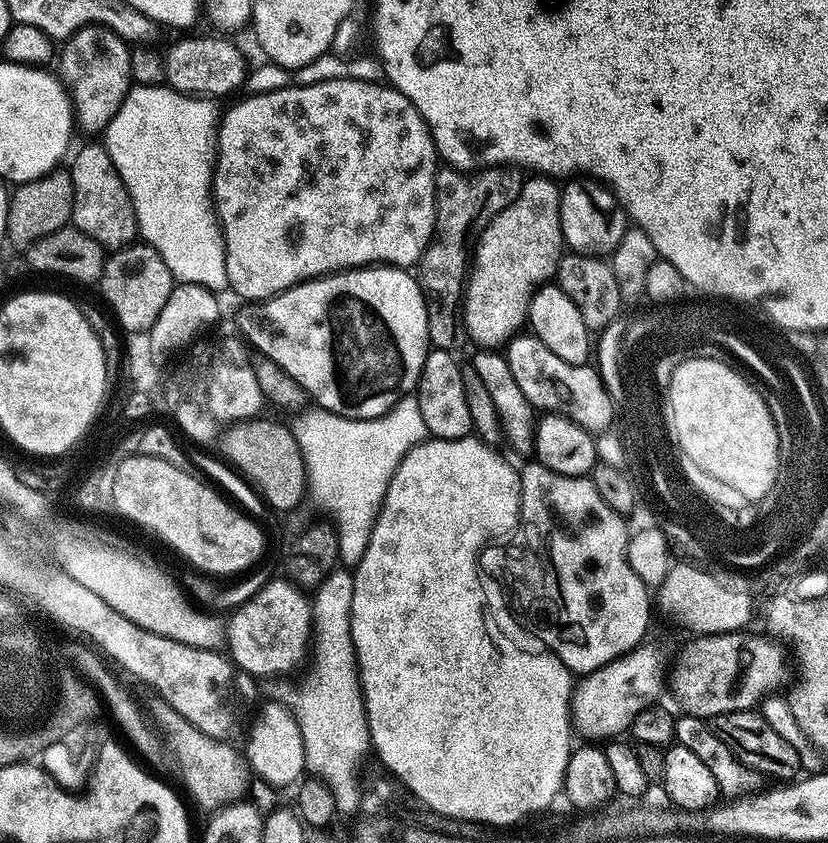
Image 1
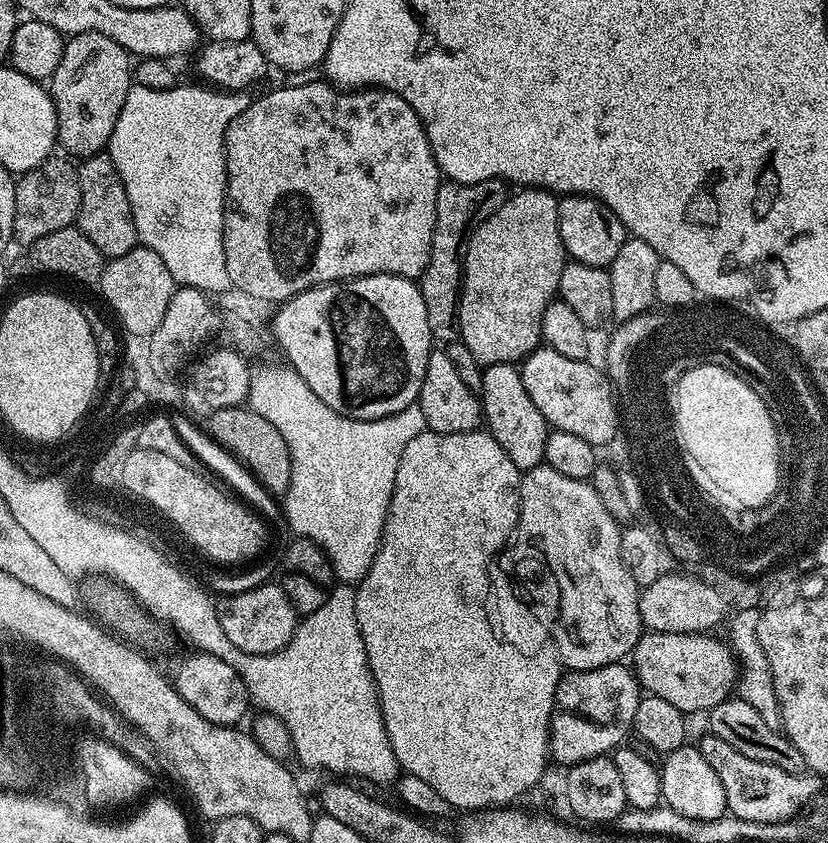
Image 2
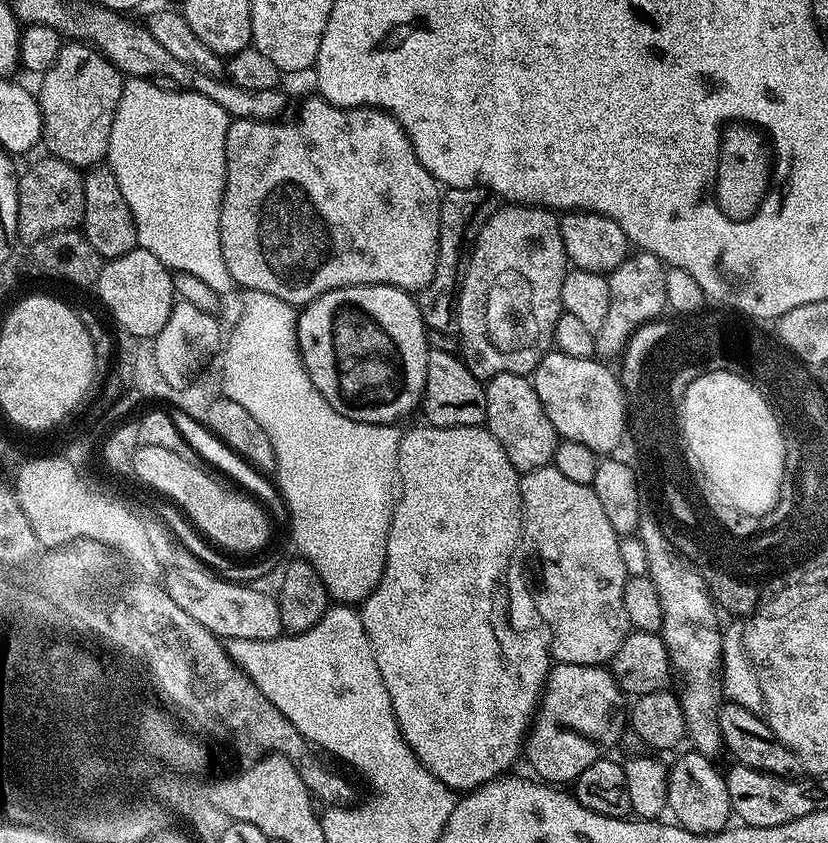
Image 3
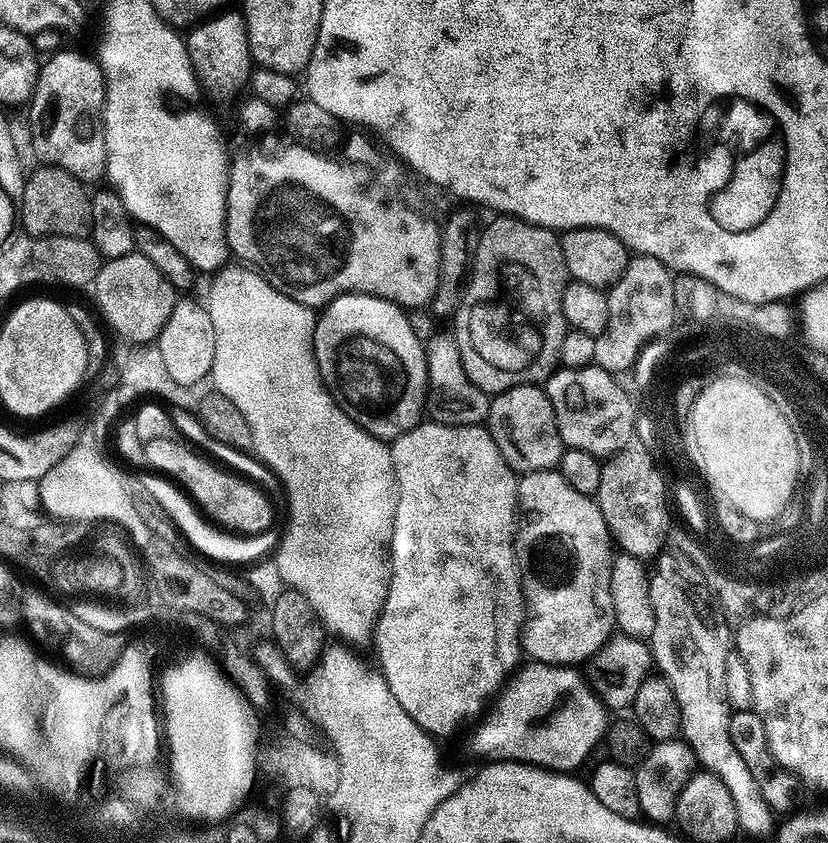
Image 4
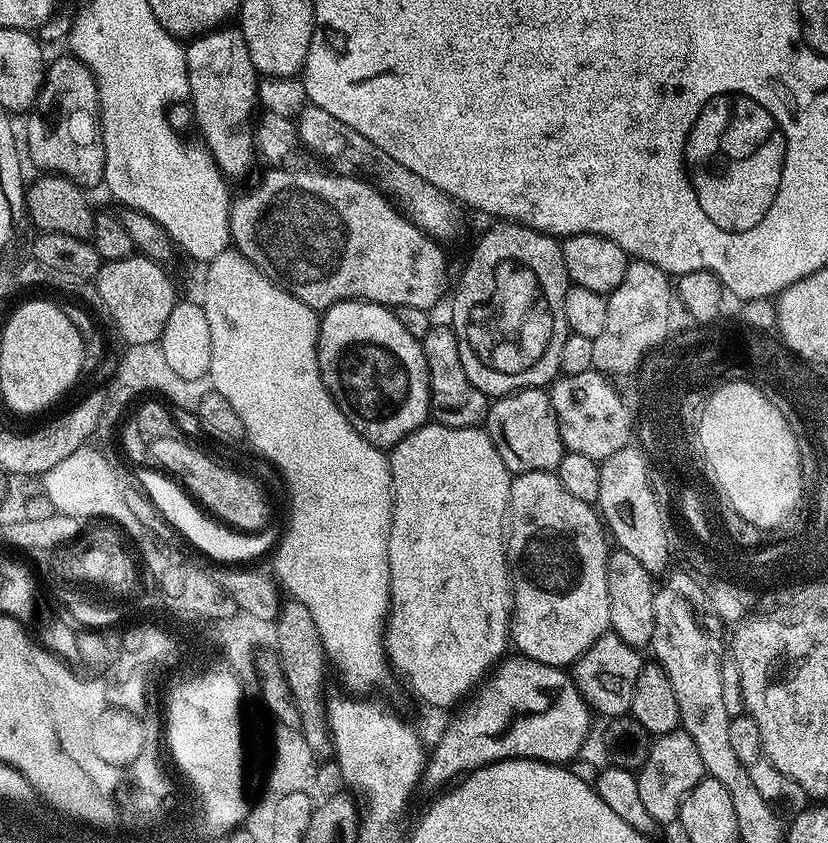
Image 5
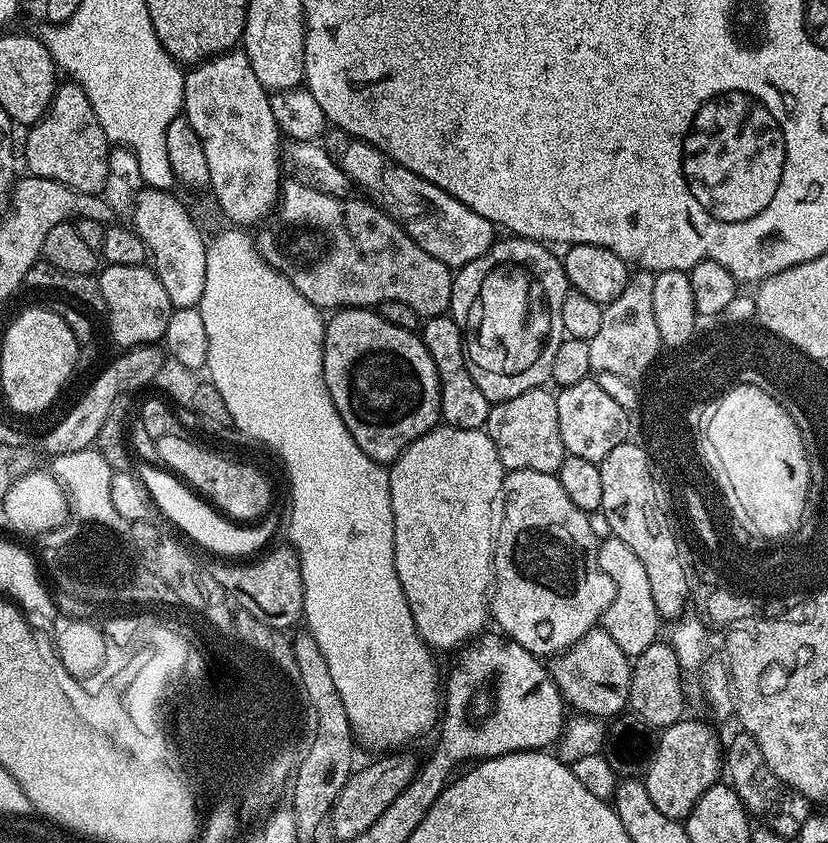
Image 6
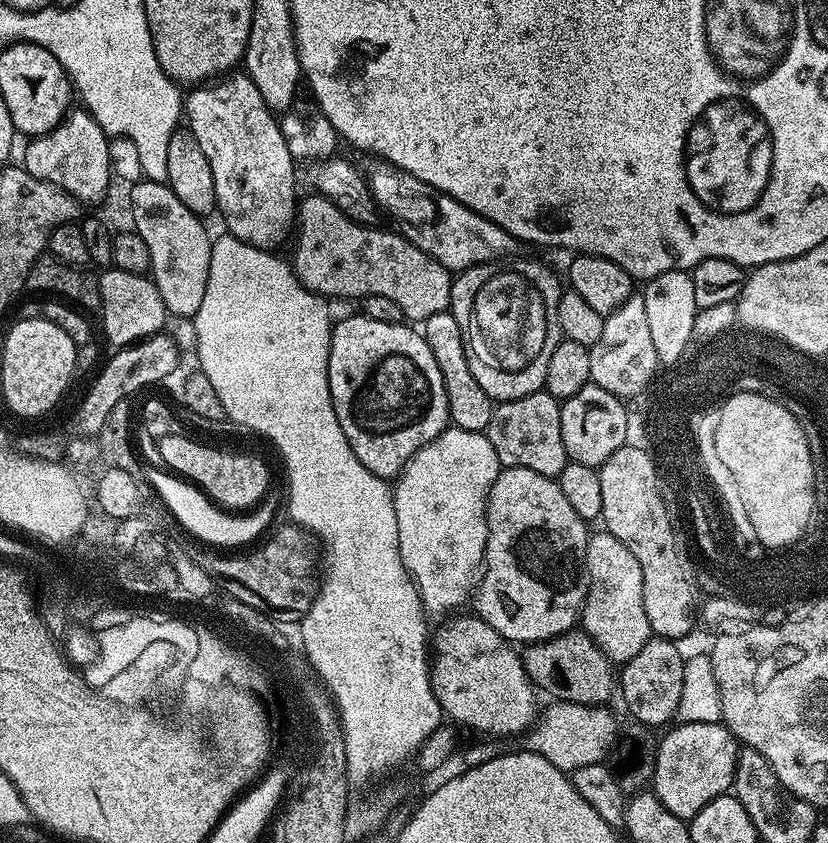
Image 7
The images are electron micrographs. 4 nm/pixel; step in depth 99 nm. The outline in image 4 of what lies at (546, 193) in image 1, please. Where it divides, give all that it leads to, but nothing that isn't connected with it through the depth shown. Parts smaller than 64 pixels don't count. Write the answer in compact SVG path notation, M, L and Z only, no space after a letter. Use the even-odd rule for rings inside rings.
M500 214L492 219L496 220L489 224L487 221L481 227L470 275L464 285L464 297L454 317L454 335L462 354L462 366L466 366L470 382L489 394L505 392L519 384L540 384L552 375L566 331L562 294L570 282L560 236L553 229L519 220L517 216Z

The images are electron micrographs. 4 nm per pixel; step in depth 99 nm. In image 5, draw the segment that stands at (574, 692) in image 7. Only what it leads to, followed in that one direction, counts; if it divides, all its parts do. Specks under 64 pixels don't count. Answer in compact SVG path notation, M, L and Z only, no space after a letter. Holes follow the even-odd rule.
M609 630L599 636L585 652L571 665L570 675L580 696L589 709L598 711L604 718L625 715L632 707L634 686L642 667L641 653L631 648L624 639Z

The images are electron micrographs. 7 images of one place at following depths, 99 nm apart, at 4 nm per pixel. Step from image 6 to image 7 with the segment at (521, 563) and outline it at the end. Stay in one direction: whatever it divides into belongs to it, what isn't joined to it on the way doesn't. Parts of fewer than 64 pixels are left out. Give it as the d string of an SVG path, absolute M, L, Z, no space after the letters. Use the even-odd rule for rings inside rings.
M525 468L500 471L488 495L488 541L484 550L482 573L474 588L475 615L498 630L498 634L505 640L520 646L573 631L584 607L584 555L589 535L589 525L578 518L578 514L574 514L570 502L566 502L566 497L562 495L559 479Z

